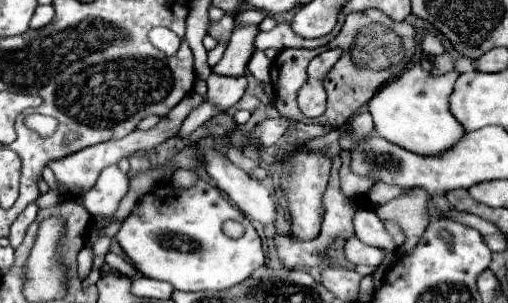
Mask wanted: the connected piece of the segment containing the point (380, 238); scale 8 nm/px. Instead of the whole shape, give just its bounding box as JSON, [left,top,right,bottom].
[355,208,397,252]

